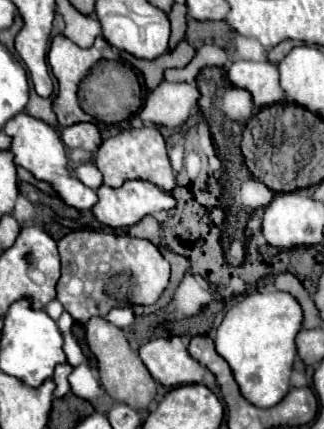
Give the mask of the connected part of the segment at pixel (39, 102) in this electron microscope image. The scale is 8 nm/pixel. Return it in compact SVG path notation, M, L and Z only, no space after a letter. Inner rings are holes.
M31 89L31 97L29 97L29 103L25 107L25 113L31 115L31 117L35 117L35 119L45 121L51 127L57 127L57 117L55 117L55 113L51 109L51 99L39 97L33 89Z

